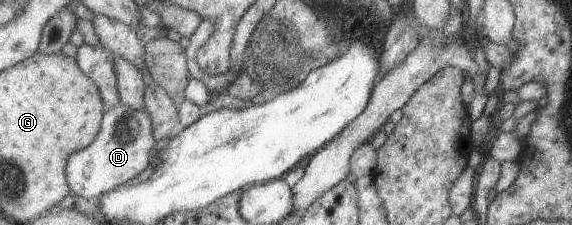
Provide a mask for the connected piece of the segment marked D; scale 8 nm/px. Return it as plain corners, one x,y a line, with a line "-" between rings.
124,103
111,106
105,113
101,133
96,141
86,149
74,152
67,163
67,178
71,187
71,193
77,197
92,198
102,197
107,191
115,190
122,184
127,184
134,177
138,177
150,163
150,151
157,147
156,136
153,132
153,119
147,110
128,107

